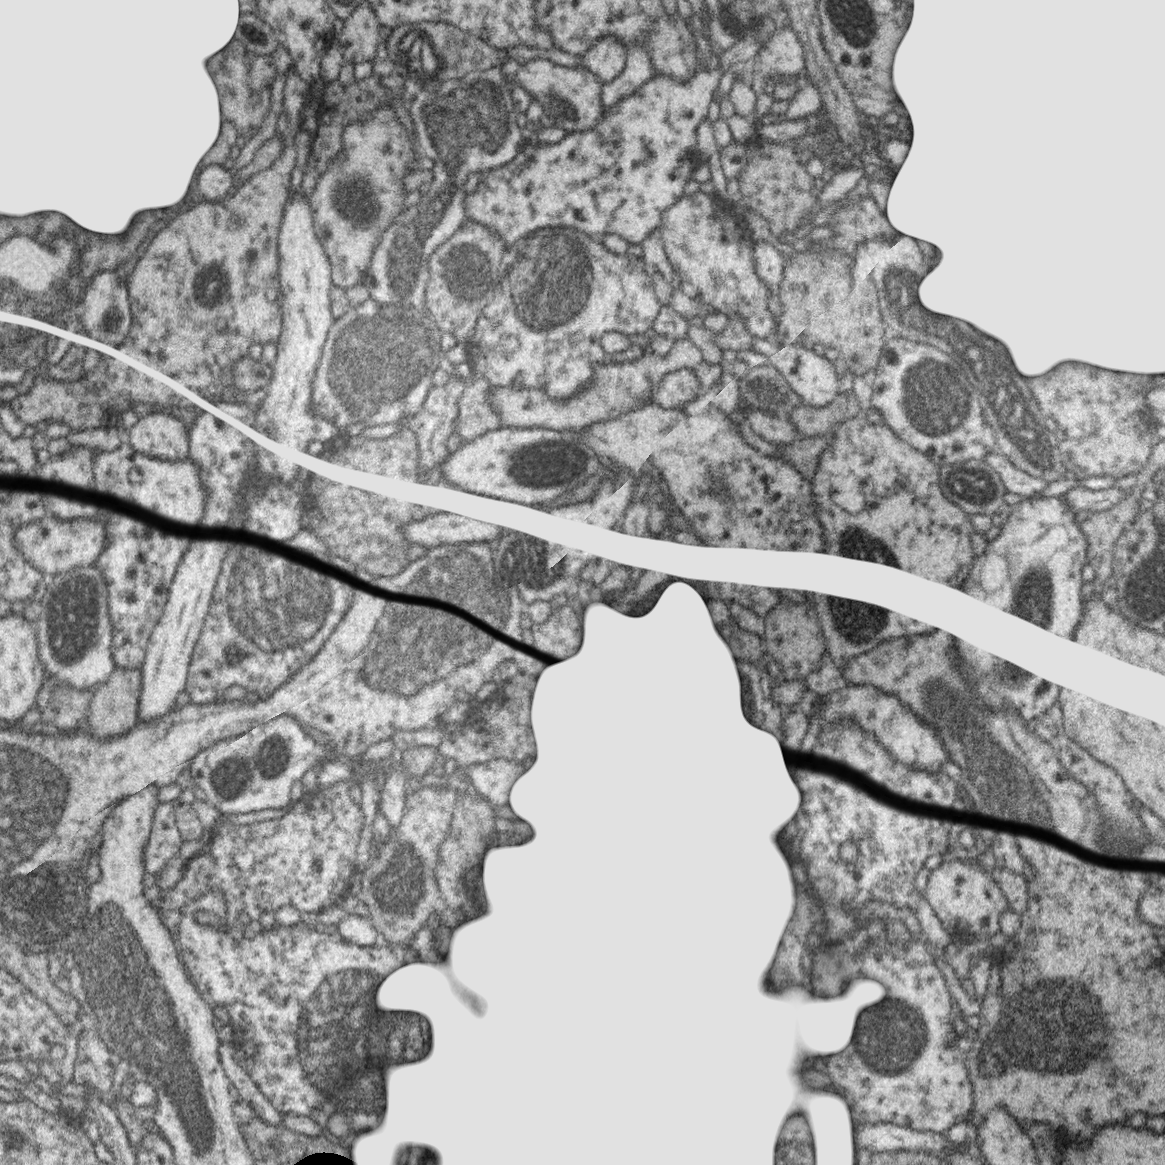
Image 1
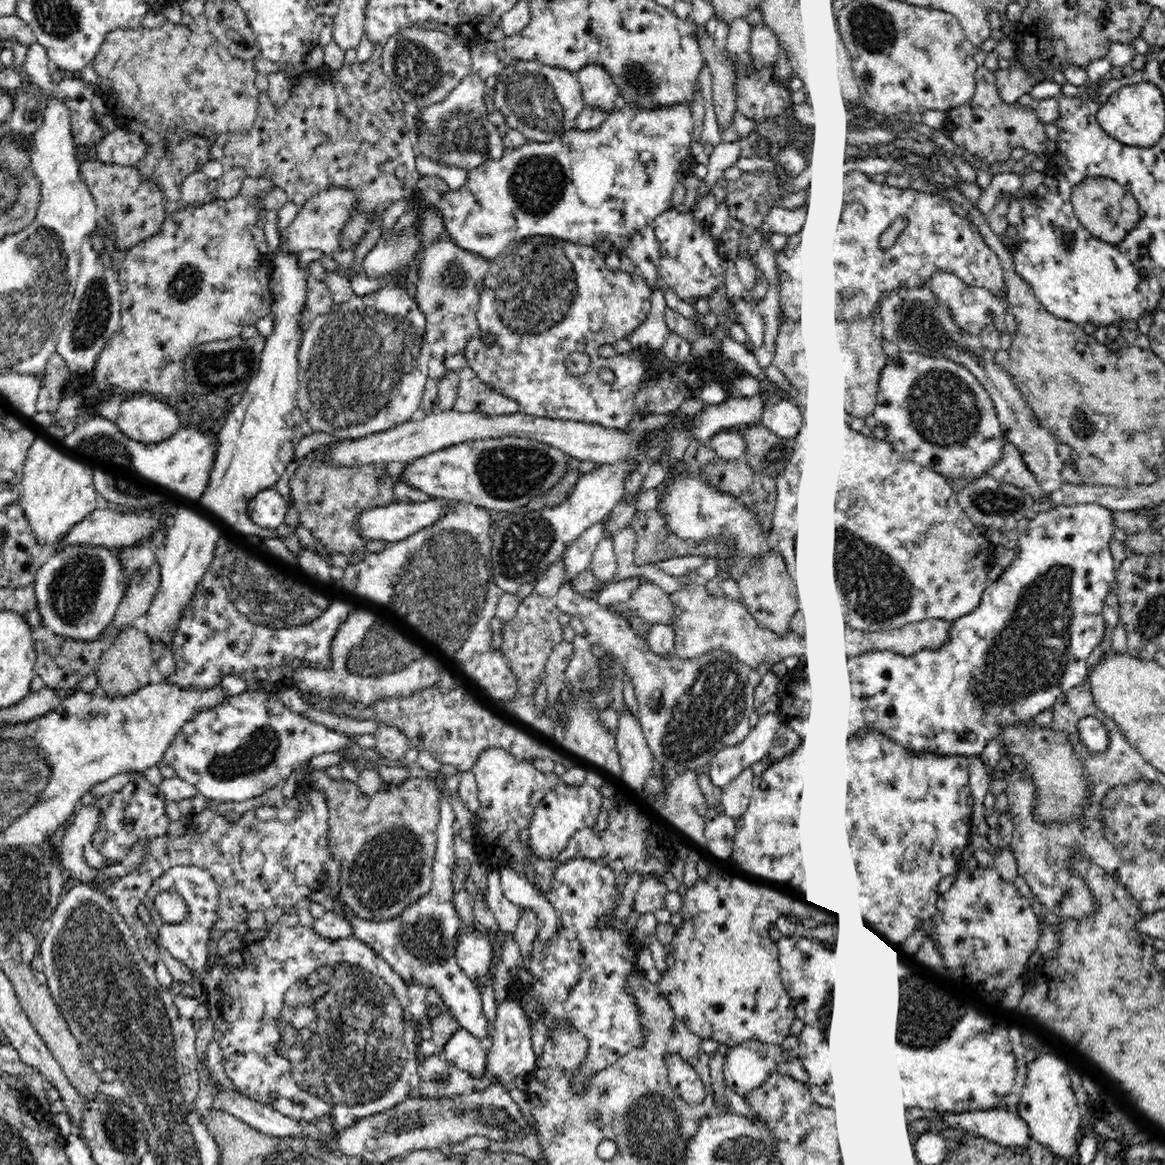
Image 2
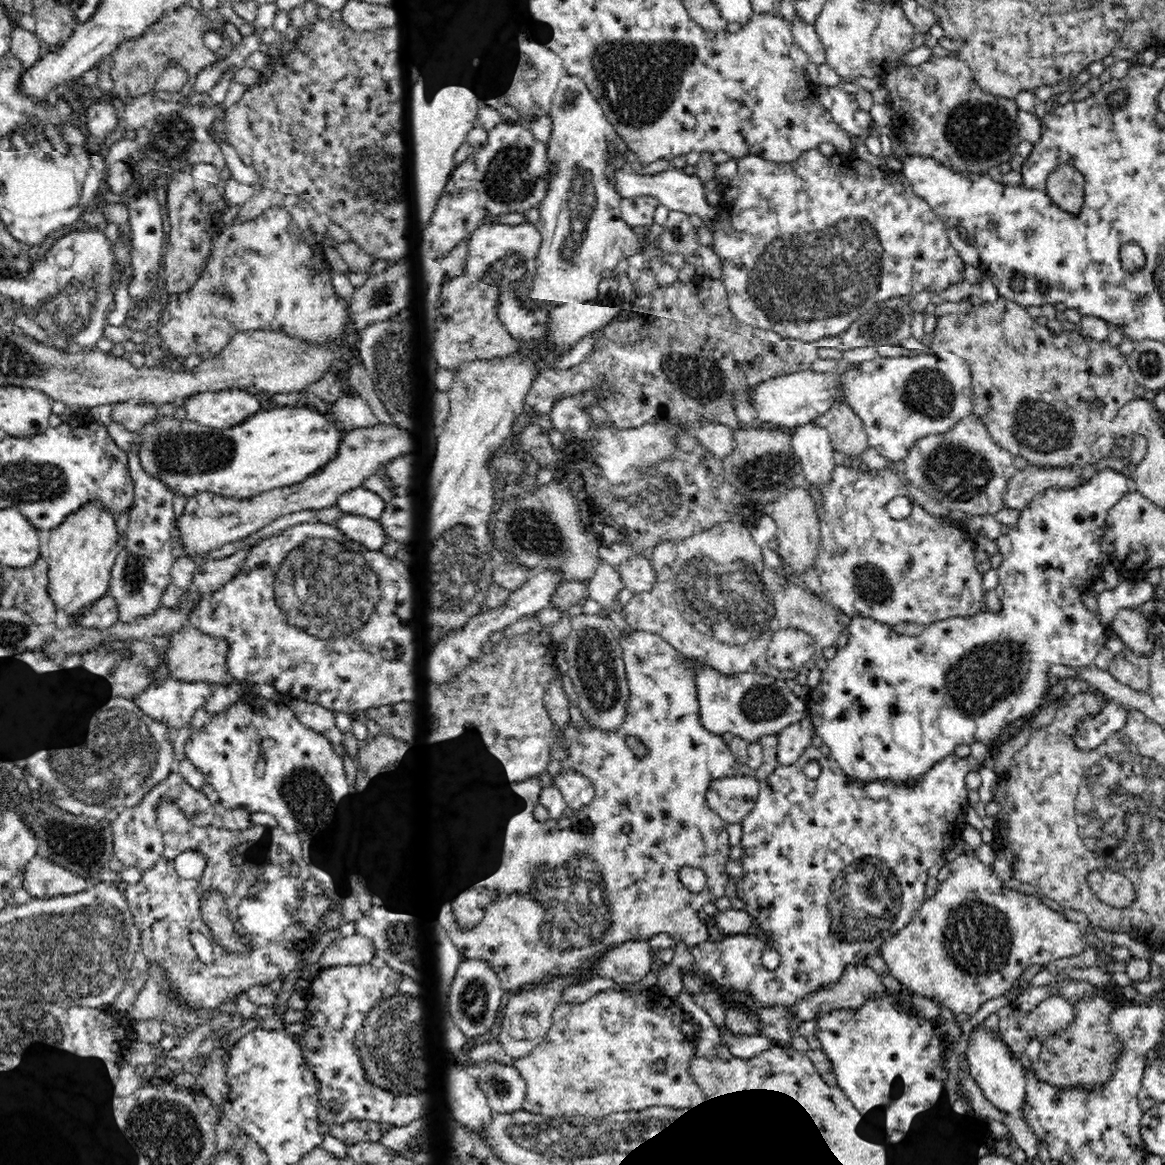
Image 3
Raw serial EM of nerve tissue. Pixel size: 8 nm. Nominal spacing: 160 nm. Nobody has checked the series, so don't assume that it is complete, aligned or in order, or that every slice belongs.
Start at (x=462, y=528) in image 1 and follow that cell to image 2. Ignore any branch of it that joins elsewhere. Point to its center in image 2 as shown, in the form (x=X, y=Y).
(x=393, y=522)

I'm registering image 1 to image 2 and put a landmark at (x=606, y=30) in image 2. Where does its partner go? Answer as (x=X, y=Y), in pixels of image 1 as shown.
(x=617, y=17)

